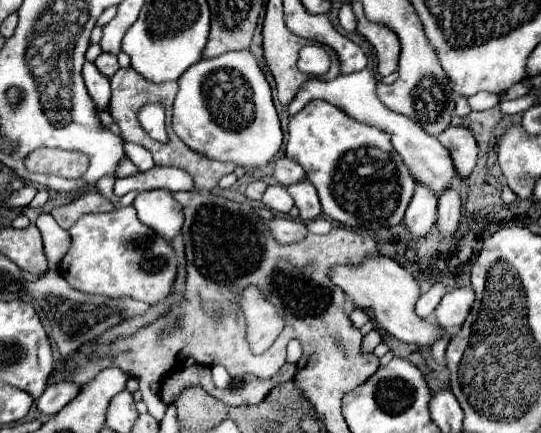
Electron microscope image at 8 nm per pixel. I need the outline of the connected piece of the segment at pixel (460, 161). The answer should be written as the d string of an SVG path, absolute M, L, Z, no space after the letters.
M449 125L449 129L445 129L439 135L439 141L449 151L459 177L467 179L477 161L477 143L475 143L473 133L461 125L457 127Z

